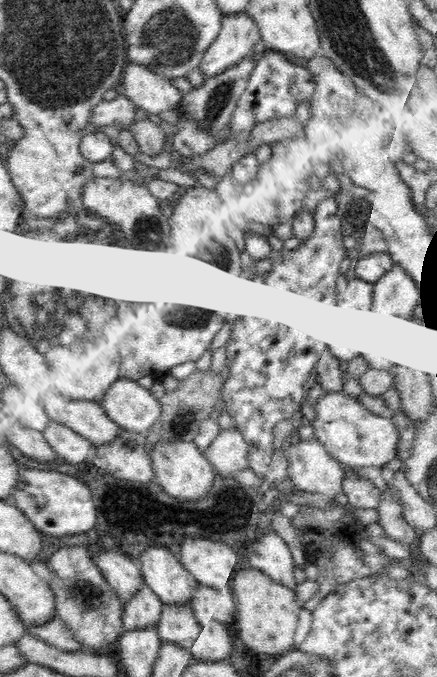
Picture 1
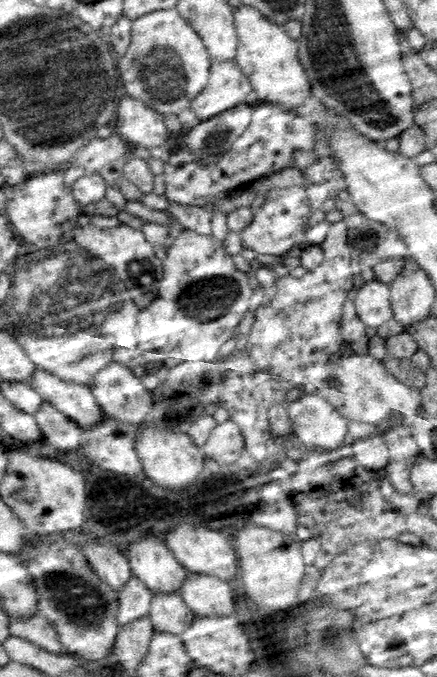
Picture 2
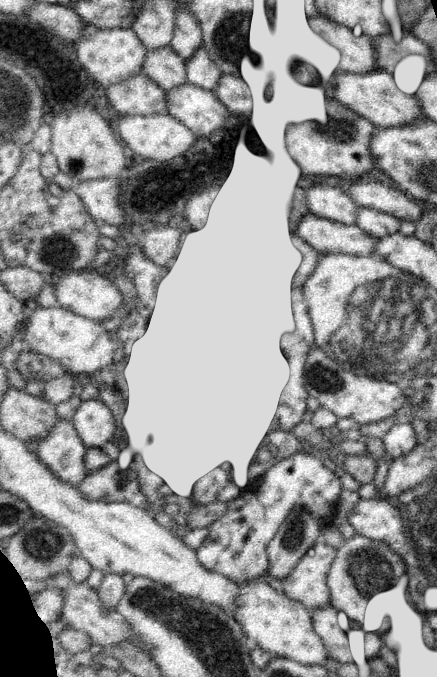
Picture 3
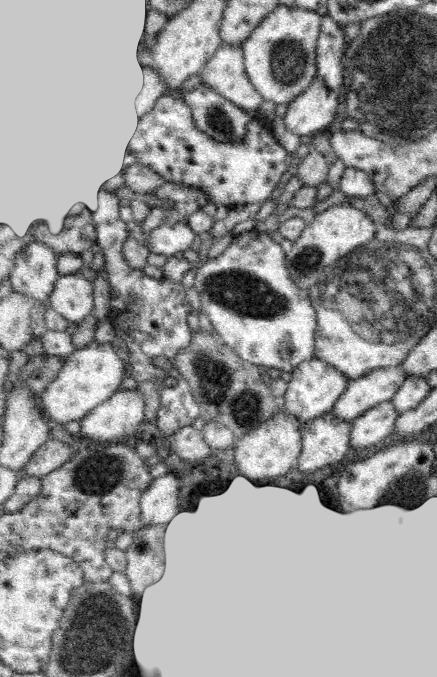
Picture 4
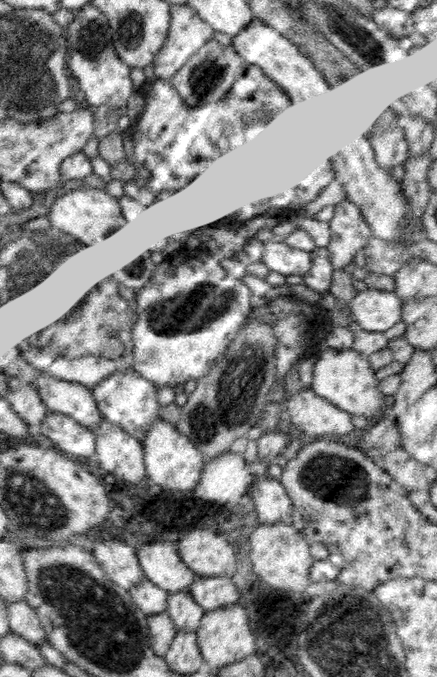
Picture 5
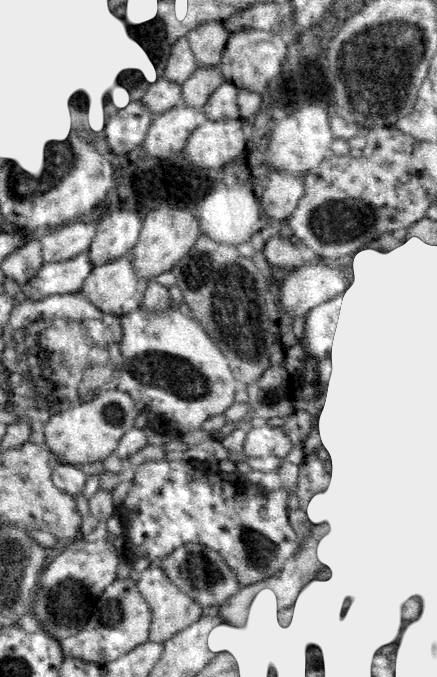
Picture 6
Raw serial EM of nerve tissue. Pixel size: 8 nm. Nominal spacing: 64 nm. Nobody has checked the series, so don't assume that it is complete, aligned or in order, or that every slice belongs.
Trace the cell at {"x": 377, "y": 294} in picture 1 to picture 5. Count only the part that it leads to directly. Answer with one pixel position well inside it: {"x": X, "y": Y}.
{"x": 414, "y": 281}

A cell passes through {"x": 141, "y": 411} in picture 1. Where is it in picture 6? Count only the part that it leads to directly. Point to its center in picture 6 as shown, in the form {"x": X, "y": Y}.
{"x": 114, "y": 287}

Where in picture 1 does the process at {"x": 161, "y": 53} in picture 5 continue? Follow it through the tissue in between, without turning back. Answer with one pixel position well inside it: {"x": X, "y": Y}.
{"x": 236, "y": 37}

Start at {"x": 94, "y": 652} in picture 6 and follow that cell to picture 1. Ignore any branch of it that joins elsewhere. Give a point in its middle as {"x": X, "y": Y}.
{"x": 169, "y": 27}

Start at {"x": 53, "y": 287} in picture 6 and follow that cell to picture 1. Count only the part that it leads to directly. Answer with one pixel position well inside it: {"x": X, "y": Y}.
{"x": 84, "y": 418}

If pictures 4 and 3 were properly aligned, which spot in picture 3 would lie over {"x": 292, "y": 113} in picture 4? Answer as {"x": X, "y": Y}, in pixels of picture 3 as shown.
{"x": 361, "y": 528}

